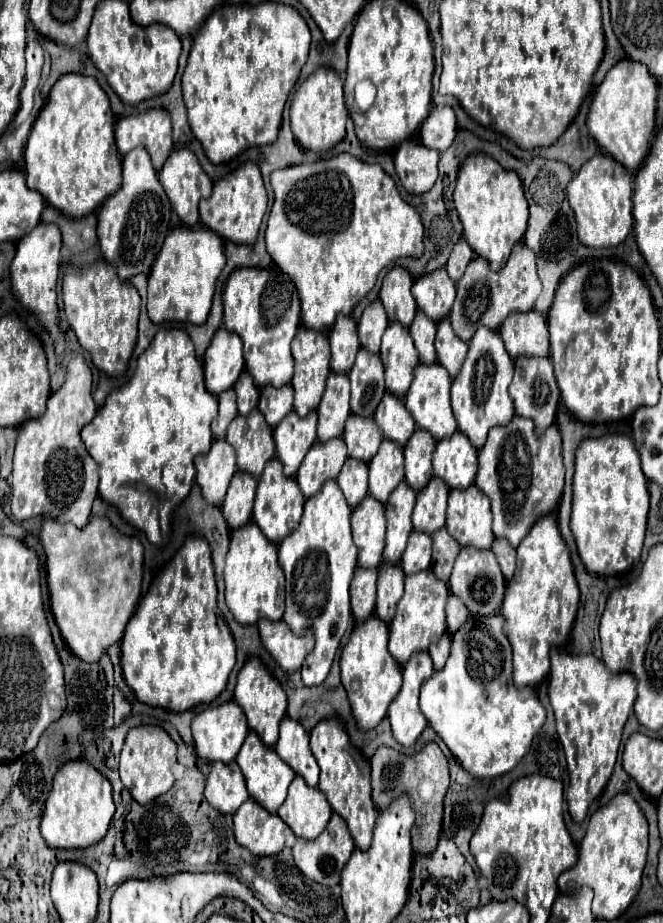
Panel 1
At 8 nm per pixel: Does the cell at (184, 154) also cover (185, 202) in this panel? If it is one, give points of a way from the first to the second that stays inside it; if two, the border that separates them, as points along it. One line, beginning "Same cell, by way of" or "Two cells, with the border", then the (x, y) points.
Same cell, by way of (176, 182), (179, 200)

